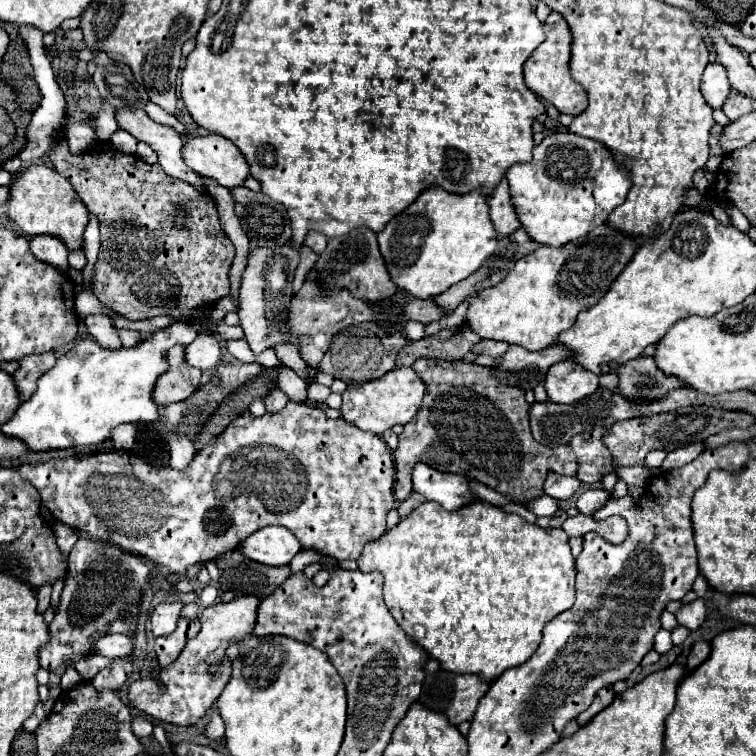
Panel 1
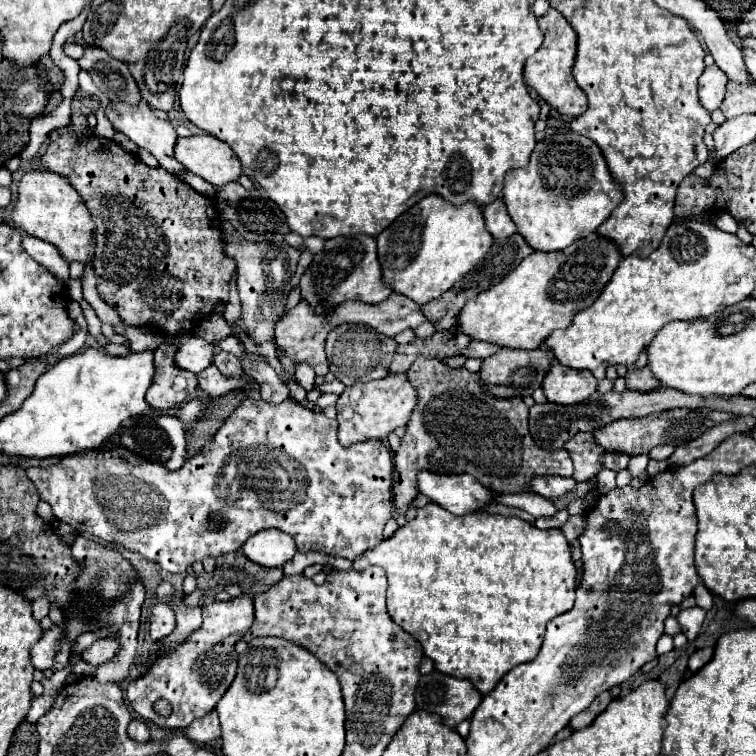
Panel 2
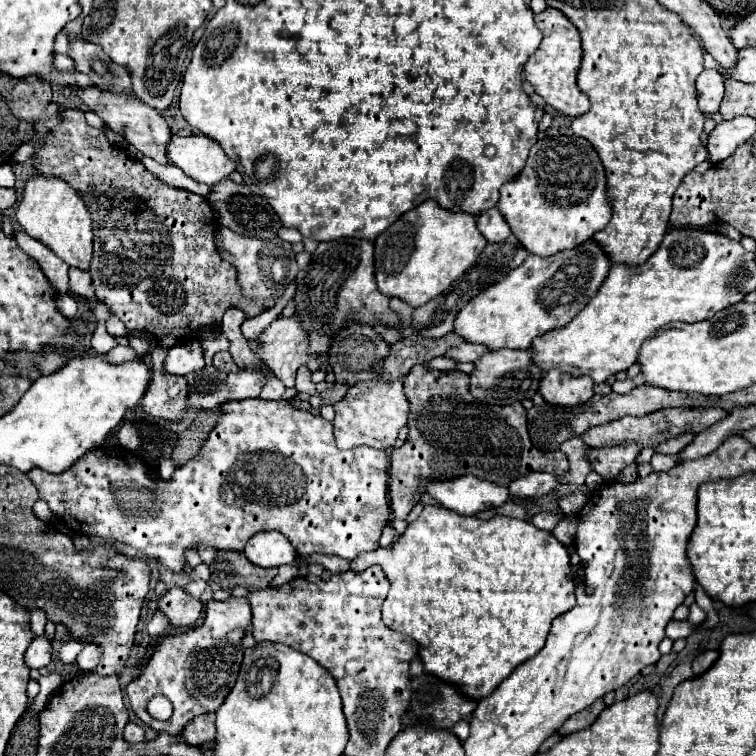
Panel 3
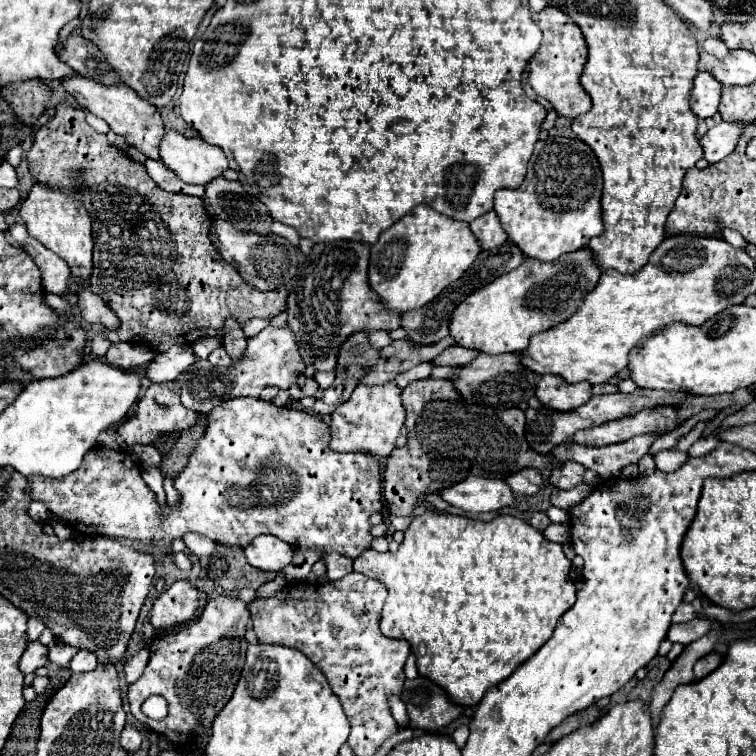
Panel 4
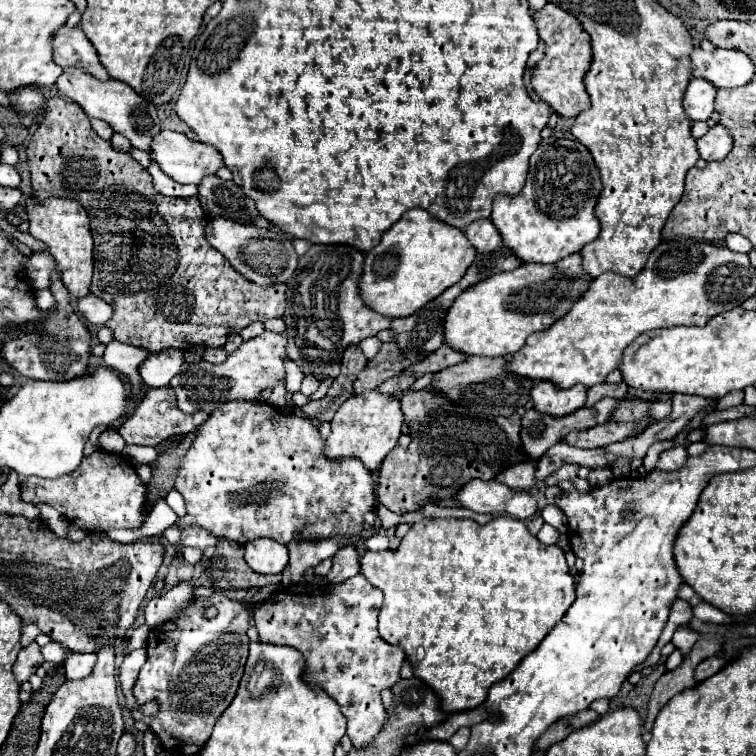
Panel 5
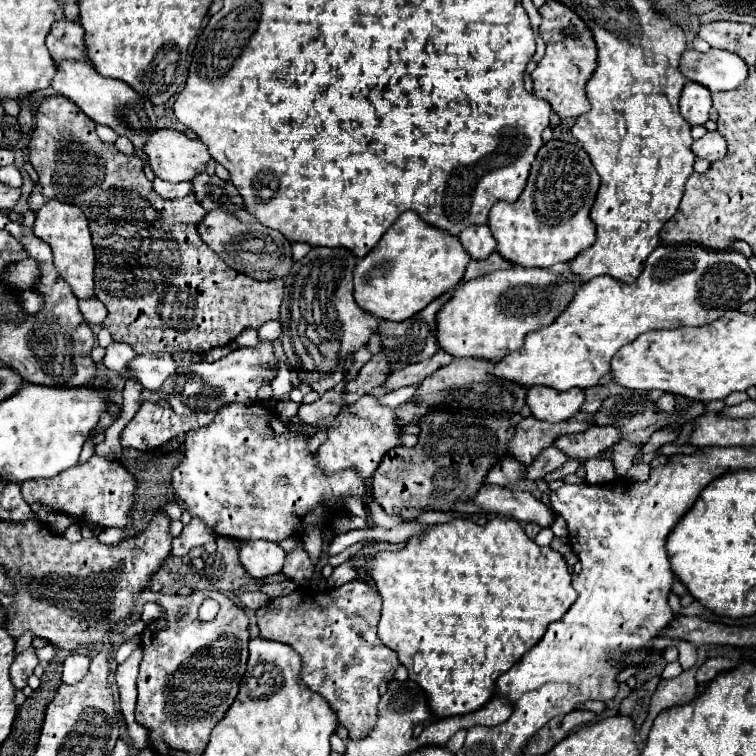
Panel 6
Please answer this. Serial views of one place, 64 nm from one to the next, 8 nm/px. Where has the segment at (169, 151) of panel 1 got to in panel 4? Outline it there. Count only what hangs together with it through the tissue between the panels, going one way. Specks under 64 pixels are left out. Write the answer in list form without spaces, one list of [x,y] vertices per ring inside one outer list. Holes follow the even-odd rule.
[[[80,74],[66,76],[64,78],[64,88],[76,98],[76,102],[82,108],[86,108],[94,116],[106,120],[110,130],[124,136],[130,146],[134,146],[136,150],[140,150],[144,156],[148,156],[152,160],[160,160],[158,148],[160,148],[160,142],[162,142],[162,138],[166,134],[166,128],[164,128],[162,116],[156,110],[156,106],[140,100],[136,96],[136,92],[132,92],[132,88],[128,88],[126,84],[104,86],[104,84],[96,84],[94,80],[88,80],[88,78],[80,76]]]

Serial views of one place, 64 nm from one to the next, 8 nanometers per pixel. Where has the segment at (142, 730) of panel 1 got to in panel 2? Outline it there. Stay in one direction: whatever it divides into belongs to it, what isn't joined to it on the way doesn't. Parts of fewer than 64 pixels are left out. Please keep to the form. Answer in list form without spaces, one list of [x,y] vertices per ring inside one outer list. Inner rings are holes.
[[[136,718],[136,720],[130,722],[128,734],[130,734],[134,740],[140,740],[140,742],[148,742],[148,740],[150,740],[150,728],[148,728],[148,724],[146,724],[144,720],[140,720],[140,718]]]

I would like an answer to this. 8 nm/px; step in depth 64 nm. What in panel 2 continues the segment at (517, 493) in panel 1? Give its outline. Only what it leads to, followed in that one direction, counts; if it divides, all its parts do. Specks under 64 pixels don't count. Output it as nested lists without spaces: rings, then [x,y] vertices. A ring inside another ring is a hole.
[[[434,358],[416,360],[408,378],[416,384],[418,404],[406,424],[402,444],[394,452],[392,496],[398,512],[404,512],[416,498],[416,472],[420,468],[438,474],[470,474],[482,486],[504,494],[532,492],[530,482],[536,476],[572,476],[574,464],[568,450],[548,452],[534,444],[528,432],[528,406],[520,396],[492,396],[478,372],[450,368]]]

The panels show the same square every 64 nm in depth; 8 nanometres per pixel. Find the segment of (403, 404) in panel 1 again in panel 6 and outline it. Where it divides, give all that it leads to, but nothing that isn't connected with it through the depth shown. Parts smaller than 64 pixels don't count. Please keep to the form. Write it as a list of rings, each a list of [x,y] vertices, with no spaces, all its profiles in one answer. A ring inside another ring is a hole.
[[[364,394],[358,402],[344,406],[328,428],[328,440],[316,450],[318,464],[324,472],[338,472],[344,468],[358,468],[368,480],[376,472],[384,454],[398,446],[396,410],[378,402],[376,396]]]

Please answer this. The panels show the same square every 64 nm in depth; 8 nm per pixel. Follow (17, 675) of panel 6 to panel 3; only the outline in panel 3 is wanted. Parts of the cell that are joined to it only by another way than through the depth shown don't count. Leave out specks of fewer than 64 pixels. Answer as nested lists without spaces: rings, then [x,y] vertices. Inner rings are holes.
[[[42,634],[32,640],[24,660],[30,668],[44,668],[50,664],[50,652],[52,652],[52,640],[46,634]]]

